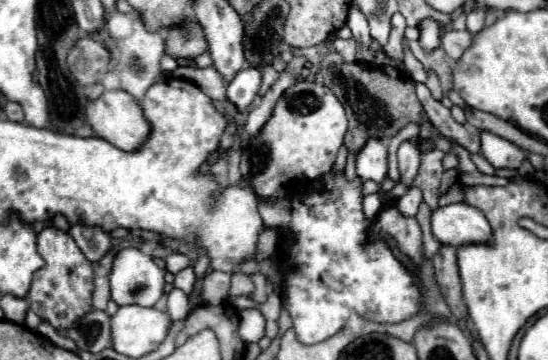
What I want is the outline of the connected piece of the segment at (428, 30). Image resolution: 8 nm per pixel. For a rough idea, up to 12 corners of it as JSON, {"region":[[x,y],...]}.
{"region":[[433,17],[421,21],[419,43],[431,51],[439,45],[439,23]]}

